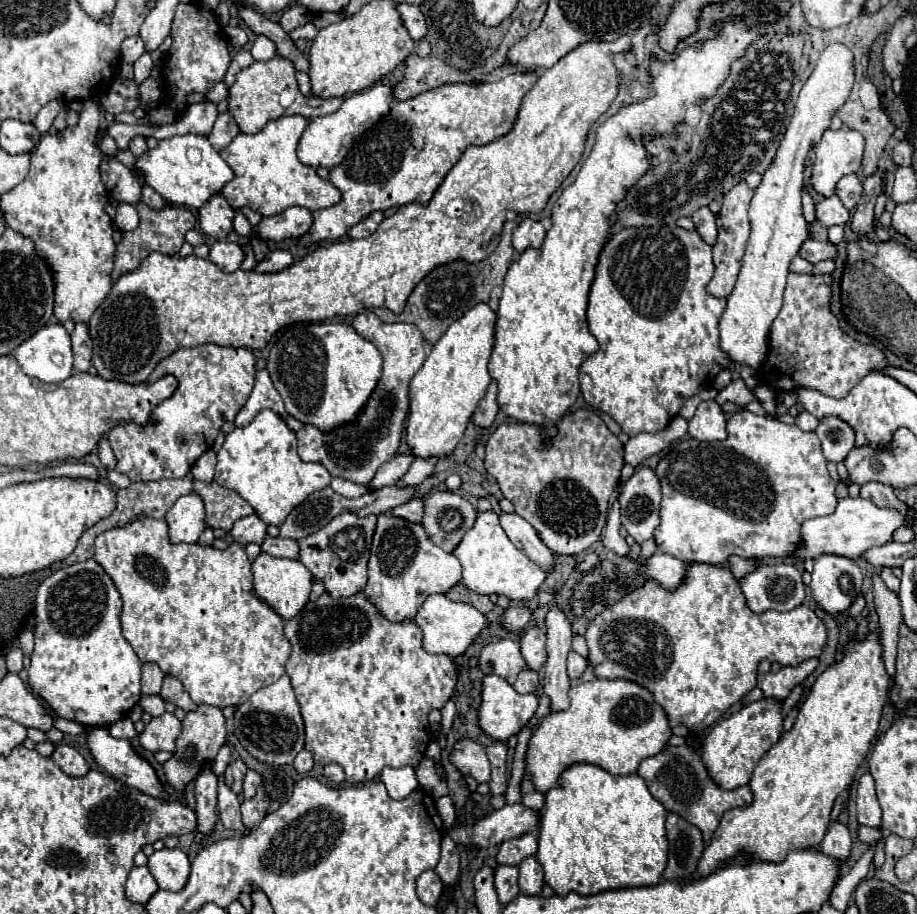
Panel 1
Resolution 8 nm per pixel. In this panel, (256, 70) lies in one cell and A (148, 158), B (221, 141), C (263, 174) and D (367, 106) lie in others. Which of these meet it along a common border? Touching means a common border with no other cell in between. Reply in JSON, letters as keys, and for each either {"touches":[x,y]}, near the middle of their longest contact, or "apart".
{"A":"apart","B":{"touches":[235,120]},"C":{"touches":[272,120]},"D":{"touches":[329,113]}}

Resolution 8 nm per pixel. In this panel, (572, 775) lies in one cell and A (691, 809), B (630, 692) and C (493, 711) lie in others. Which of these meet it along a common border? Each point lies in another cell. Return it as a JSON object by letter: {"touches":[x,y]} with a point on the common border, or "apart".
{"A":{"touches":[651,793]},"B":{"touches":[591,764]},"C":"apart"}

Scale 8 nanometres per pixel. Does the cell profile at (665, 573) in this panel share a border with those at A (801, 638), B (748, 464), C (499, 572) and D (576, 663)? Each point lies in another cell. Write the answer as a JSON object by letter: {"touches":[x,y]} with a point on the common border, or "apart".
{"A":{"touches":[670,588]},"B":{"touches":[672,556]},"C":"apart","D":"apart"}

